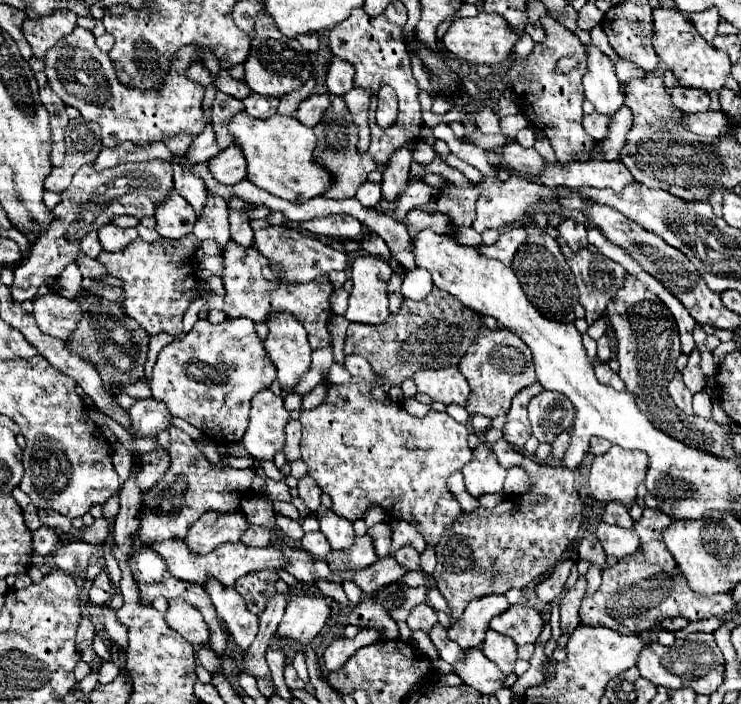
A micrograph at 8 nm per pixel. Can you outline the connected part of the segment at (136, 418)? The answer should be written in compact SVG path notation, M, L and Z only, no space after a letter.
M153 398L149 400L139 400L129 408L129 418L131 418L131 430L133 434L145 438L149 434L155 434L163 428L171 426L171 414L167 408L163 408L161 402L155 402Z

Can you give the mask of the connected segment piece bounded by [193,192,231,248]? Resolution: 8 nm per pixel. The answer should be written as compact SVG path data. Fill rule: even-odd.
M209 192L207 206L203 210L203 216L195 222L193 234L197 238L211 238L221 248L225 248L231 234L229 234L229 224L227 224L227 202L223 198Z

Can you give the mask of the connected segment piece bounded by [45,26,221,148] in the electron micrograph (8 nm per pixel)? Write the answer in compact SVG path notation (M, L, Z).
M77 26L77 30L73 30L67 38L63 38L63 42L55 44L47 52L45 74L51 90L59 94L67 106L77 108L83 118L93 118L99 122L103 146L115 148L127 140L135 146L147 146L151 142L163 142L167 136L181 132L187 132L195 138L205 128L207 120L203 118L201 110L203 90L179 74L179 70L185 70L196 58L201 58L202 65L212 74L221 70L219 61L209 48L185 46L179 48L173 56L171 66L175 66L175 70L171 70L171 78L167 78L167 86L163 86L163 94L143 94L141 90L121 86L111 58L95 46L95 36L89 30Z

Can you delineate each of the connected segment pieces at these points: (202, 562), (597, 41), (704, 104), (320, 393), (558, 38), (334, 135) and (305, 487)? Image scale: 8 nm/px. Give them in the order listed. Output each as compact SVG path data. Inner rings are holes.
M183 540L159 542L159 546L151 546L151 548L167 562L169 572L175 578L185 580L185 582L195 584L195 586L203 586L203 588L205 588L209 578L215 578L223 586L233 586L237 582L237 578L241 578L247 572L255 572L255 570L261 570L261 568L283 568L285 566L285 558L277 550L271 550L271 546L267 546L267 548L251 548L251 546L245 546L243 542L223 544L211 554L193 554L189 550L187 542L183 542Z
M595 26L589 34L591 34L591 42L593 42L593 46L599 48L599 50L603 50L603 54L607 54L613 62L617 62L617 54L615 54L615 50L609 46L603 28L601 28L601 26Z
M675 86L669 88L671 100L675 104L675 108L683 110L685 114L695 114L695 112L705 112L711 104L711 98L705 90L697 90L697 88L685 88L685 86Z
M321 382L309 394L305 394L303 396L303 410L313 410L313 408L321 406L327 400L327 390L329 390L329 384Z
M543 16L541 24L545 28L545 40L541 44L535 44L533 54L529 56L525 70L521 78L513 84L513 94L515 102L525 114L525 118L535 124L547 138L551 138L551 146L555 150L557 162L573 162L573 160L603 160L603 152L599 144L583 130L581 120L584 112L581 110L581 104L585 100L584 88L581 86L581 78L587 72L587 52L579 38L569 32L563 24L553 20L551 16ZM559 56L575 58L575 66L571 72L555 72L555 64Z
M331 96L331 106L327 108L327 114L323 116L321 124L315 128L317 134L317 148L313 152L313 158L331 174L331 184L329 190L323 192L323 198L331 198L331 200L345 200L345 198L353 198L357 188L365 182L367 174L371 170L375 170L375 162L371 162L369 154L357 154L357 130L351 122L351 116L347 114L347 108L343 106L343 98L333 98ZM339 116L347 116L345 120L339 120Z
M303 476L299 480L297 490L299 490L299 498L305 502L309 514L315 514L317 508L321 506L321 490L319 490L319 486L315 486L315 480L309 476Z

